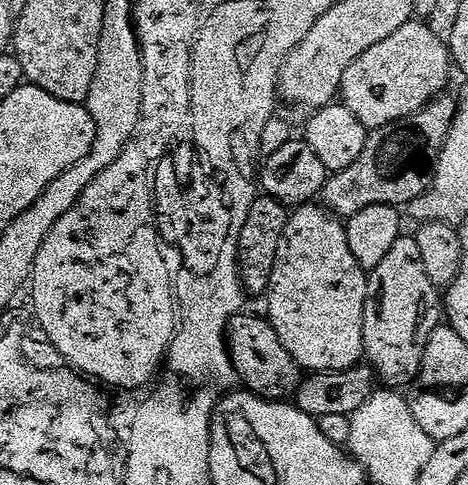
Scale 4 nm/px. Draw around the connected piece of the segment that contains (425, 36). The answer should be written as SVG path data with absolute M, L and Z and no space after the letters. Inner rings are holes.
M418 18L408 21L396 34L384 38L384 42L376 42L372 50L360 54L348 66L342 79L340 100L367 130L382 128L393 120L420 112L447 91L446 83L452 73L450 50L447 41L443 37L441 40L426 24L429 23Z

